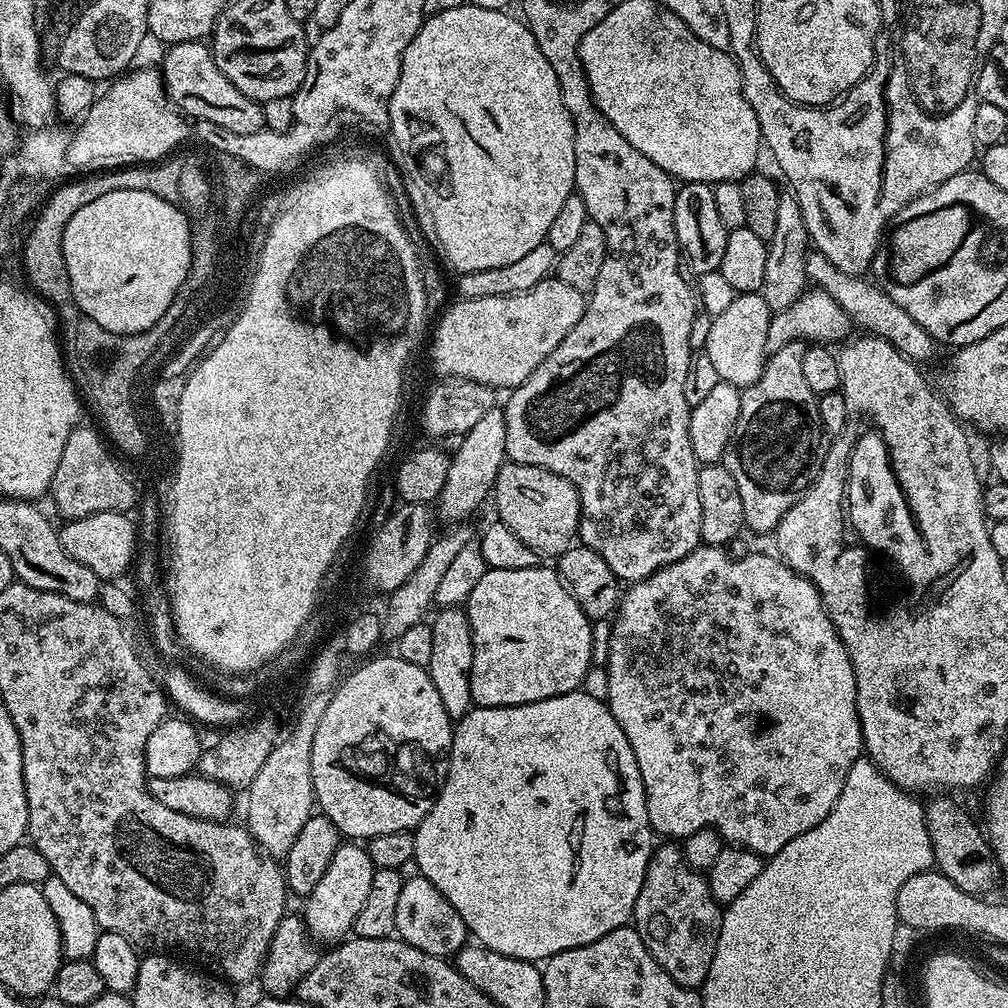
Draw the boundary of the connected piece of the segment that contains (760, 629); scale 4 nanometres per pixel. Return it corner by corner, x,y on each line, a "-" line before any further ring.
720,546
696,548
686,554
686,558
670,562
644,580
635,581
629,587
632,589
621,595
618,615
611,621
612,637
608,640
606,667
610,674
610,694
606,703
618,726
622,726
630,750
634,750
646,794
648,821
657,837
683,838
703,828
715,828
729,845
767,858
778,854
778,850
798,838
798,834
806,834
806,830
818,826
818,822
834,810
834,802
838,802
838,794
842,794
842,786
846,786
850,766
854,766
864,752
864,739
856,709
852,663
815,584
799,576
775,555
740,556
735,560
724,552
727,551

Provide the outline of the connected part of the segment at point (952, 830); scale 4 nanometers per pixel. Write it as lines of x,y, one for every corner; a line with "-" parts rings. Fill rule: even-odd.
936,794
931,797
932,801
924,804
924,821
930,834
932,843
932,857
935,867
954,886
962,891
969,892
971,896
983,897
992,894
1000,884
1002,873
1000,863
996,861
996,854
992,845
988,843
988,837
978,825
972,821
972,816
956,800
951,800
951,795

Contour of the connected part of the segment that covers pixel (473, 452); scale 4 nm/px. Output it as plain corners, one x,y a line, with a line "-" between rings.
497,406
486,410
480,421
470,430
464,433
462,446
451,453
446,472
446,486
442,486
442,492
438,501
438,516
444,522
464,522
469,519
468,515
476,511
480,503
486,501
492,495
492,489
496,486
498,470
506,462
506,418
503,407

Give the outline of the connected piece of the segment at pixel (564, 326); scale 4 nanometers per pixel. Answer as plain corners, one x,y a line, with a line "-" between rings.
549,278
525,292
457,301
432,332
432,368
437,377
473,380
493,390
511,390
526,382
558,342
578,326
586,296
559,278

